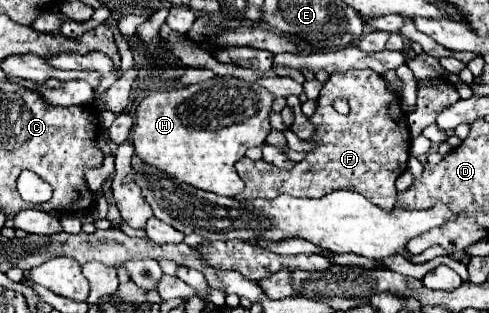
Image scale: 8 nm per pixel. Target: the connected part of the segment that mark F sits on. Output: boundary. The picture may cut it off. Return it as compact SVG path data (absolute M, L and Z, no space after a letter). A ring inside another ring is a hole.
M369 68L331 74L317 98L317 110L309 122L315 126L315 134L307 142L315 142L315 150L305 152L305 158L295 166L277 168L265 160L253 162L249 158L241 158L235 164L239 178L245 182L245 190L237 198L273 200L279 194L321 198L335 190L353 190L379 208L393 210L397 202L395 180L407 170L411 134L405 112L401 110L401 98L387 80ZM337 98L349 102L351 110L347 116L333 110Z

